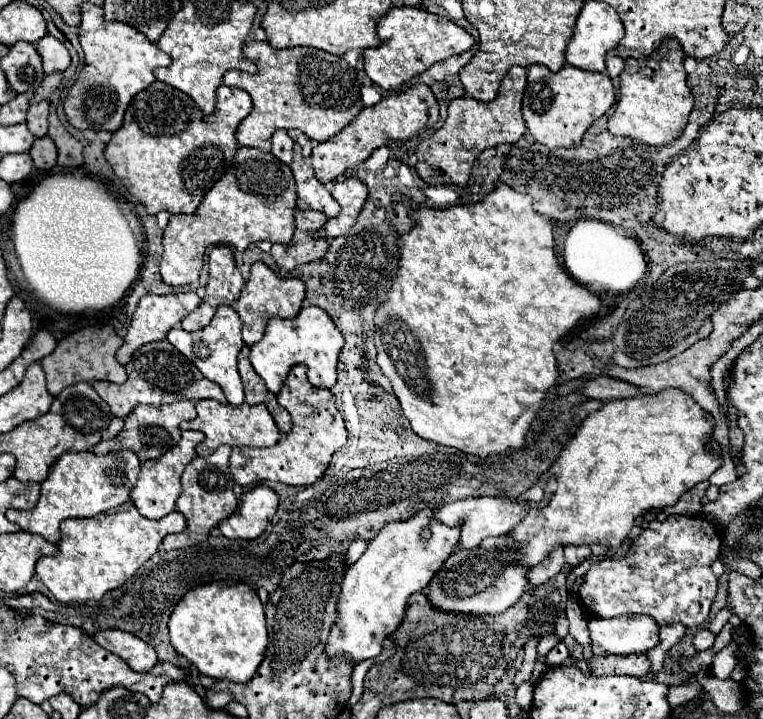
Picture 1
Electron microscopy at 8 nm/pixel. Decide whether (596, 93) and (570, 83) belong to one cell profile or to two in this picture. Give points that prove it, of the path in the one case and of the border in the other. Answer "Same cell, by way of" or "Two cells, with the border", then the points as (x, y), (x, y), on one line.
Same cell, by way of (580, 92)

